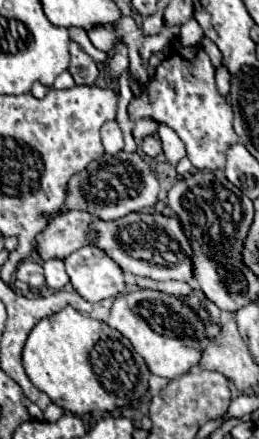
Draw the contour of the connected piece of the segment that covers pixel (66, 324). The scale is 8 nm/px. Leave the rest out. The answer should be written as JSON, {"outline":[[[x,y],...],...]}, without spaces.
{"outline":[[[65,307],[59,313],[47,319],[41,319],[35,325],[23,349],[23,367],[39,391],[47,393],[55,405],[75,415],[85,415],[91,411],[113,413],[119,407],[131,405],[133,401],[141,399],[147,393],[149,377],[151,377],[147,363],[133,349],[133,345],[125,335],[121,335],[117,329],[111,329],[103,321],[97,321],[85,313],[79,313],[73,307]]]}

